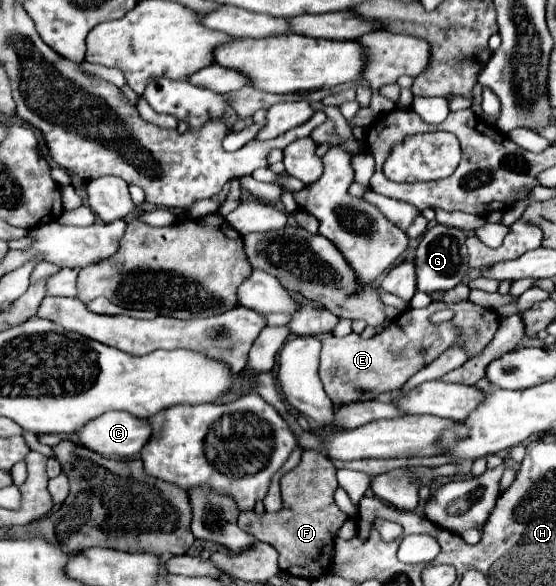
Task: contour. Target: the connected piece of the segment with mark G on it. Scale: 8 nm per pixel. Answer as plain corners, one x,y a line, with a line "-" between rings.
433,225
429,227
415,253
415,267
417,267
417,289
423,293
431,291
449,291
463,283
467,271
469,271
469,253
465,245
465,233
455,227
447,225

